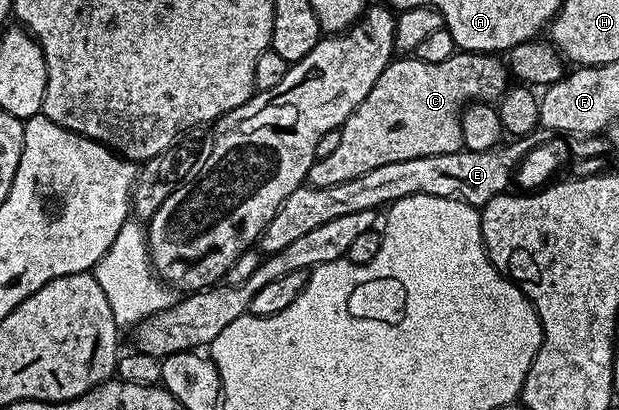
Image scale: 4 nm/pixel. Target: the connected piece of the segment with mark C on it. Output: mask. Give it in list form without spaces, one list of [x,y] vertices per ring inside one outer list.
[[[457,53],[446,61],[431,63],[415,57],[396,57],[388,68],[374,81],[374,89],[350,113],[340,128],[340,140],[330,157],[322,157],[308,171],[307,186],[325,187],[354,181],[378,165],[391,165],[394,161],[410,161],[414,157],[430,157],[438,153],[454,153],[463,148],[460,114],[473,101],[496,101],[510,86],[510,72],[503,58],[492,53]]]

